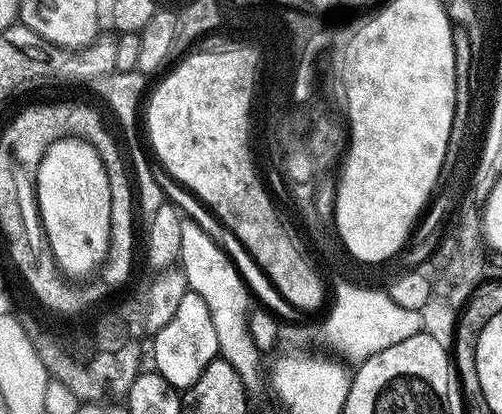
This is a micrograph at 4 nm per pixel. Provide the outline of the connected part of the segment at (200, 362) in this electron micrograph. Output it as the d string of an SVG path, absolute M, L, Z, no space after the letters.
M188 290L186 296L182 296L170 324L166 324L166 328L158 331L151 341L152 358L156 361L155 373L161 374L180 392L193 386L198 376L202 376L202 372L218 357L220 352L214 323L210 320L210 308L206 308L202 296L198 296L198 292L193 290Z

